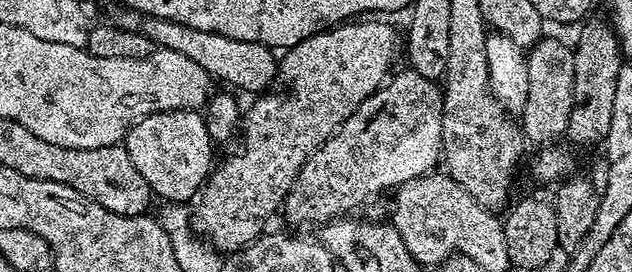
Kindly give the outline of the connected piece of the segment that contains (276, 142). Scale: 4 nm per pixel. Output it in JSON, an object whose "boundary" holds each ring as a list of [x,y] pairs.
{"boundary":[[[367,17],[362,21],[348,21],[340,23],[337,27],[332,27],[330,31],[322,31],[317,33],[313,37],[309,37],[305,41],[301,41],[297,45],[286,48],[282,52],[281,58],[277,63],[277,75],[287,88],[284,91],[272,90],[270,93],[263,93],[258,96],[259,99],[251,108],[244,110],[241,115],[241,134],[238,136],[237,144],[239,143],[239,152],[236,155],[227,155],[223,159],[223,164],[216,166],[212,170],[208,180],[203,185],[201,194],[198,196],[197,202],[193,207],[193,227],[196,232],[206,242],[210,243],[216,251],[220,253],[234,253],[240,251],[242,247],[248,247],[251,243],[255,242],[260,235],[264,234],[265,228],[263,227],[267,223],[267,218],[271,214],[278,212],[283,206],[283,200],[287,198],[287,194],[291,192],[291,186],[295,183],[297,173],[301,173],[301,169],[305,165],[305,161],[309,158],[313,152],[324,143],[327,138],[336,131],[338,131],[340,125],[345,122],[354,113],[361,101],[365,101],[370,97],[374,91],[378,91],[380,87],[386,84],[389,76],[392,74],[393,68],[391,66],[395,63],[395,58],[400,58],[401,55],[401,35],[394,31],[387,23],[382,23],[382,18],[379,17]]]}

